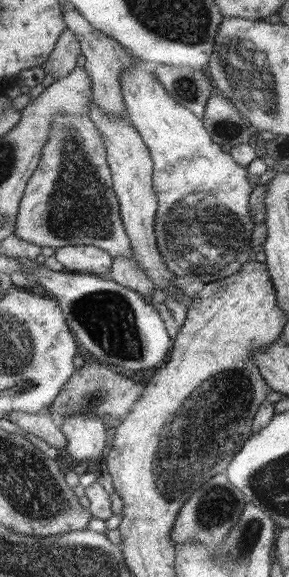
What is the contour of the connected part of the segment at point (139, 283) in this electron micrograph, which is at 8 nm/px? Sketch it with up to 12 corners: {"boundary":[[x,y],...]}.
{"boundary":[[113,257],[116,285],[151,300],[155,287],[132,259]]}

